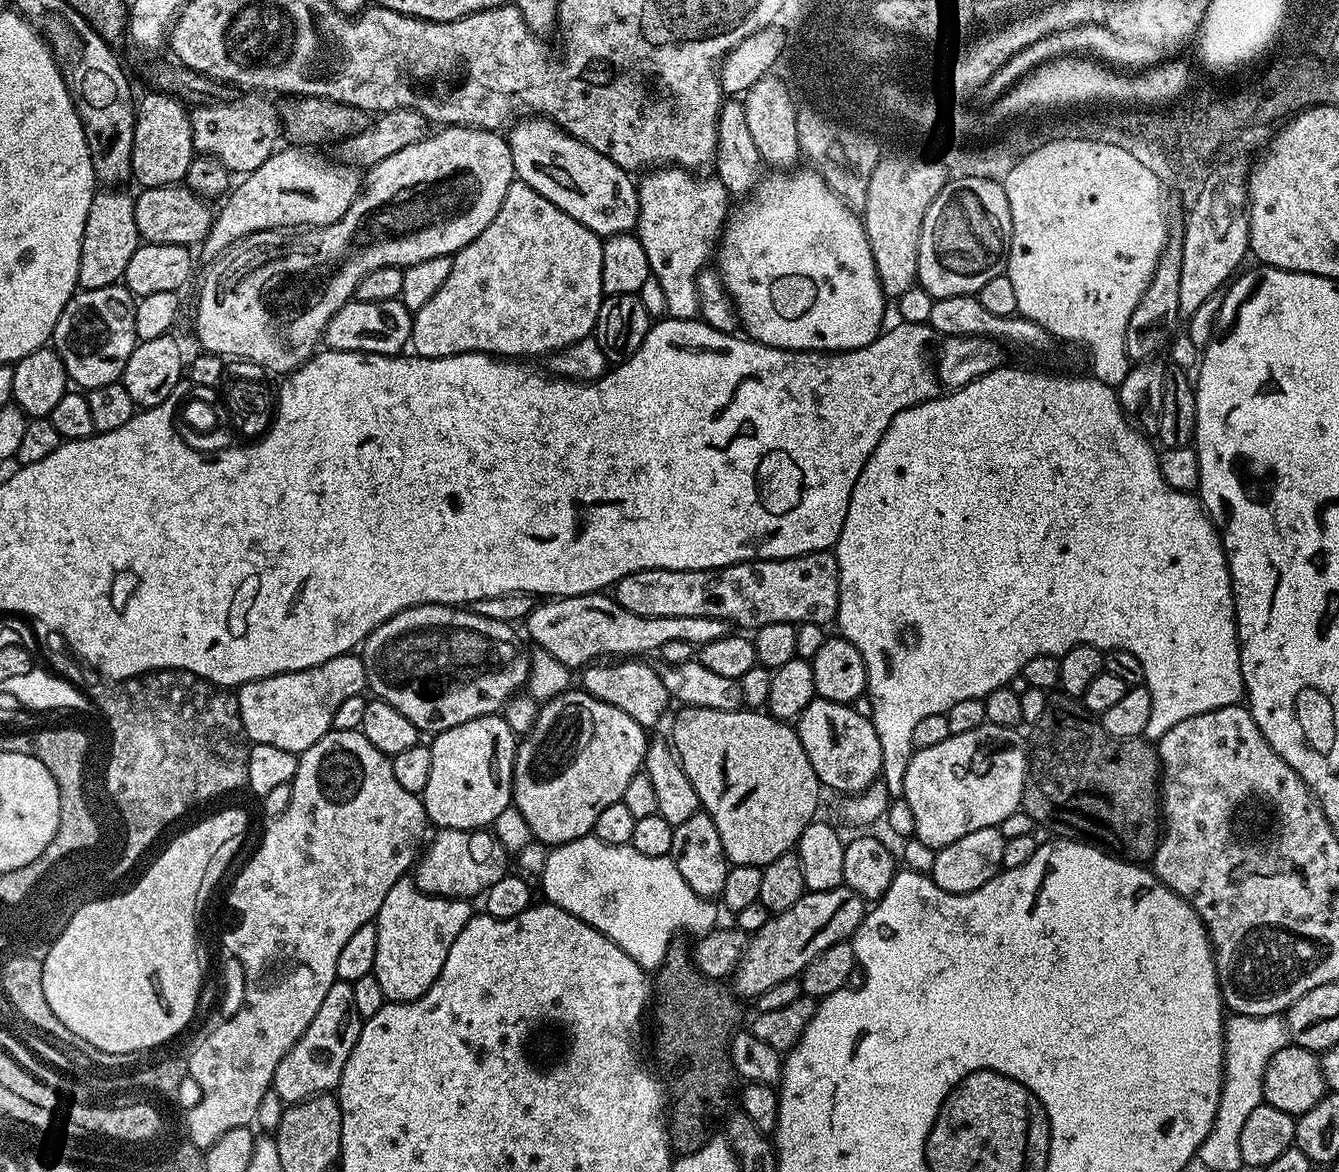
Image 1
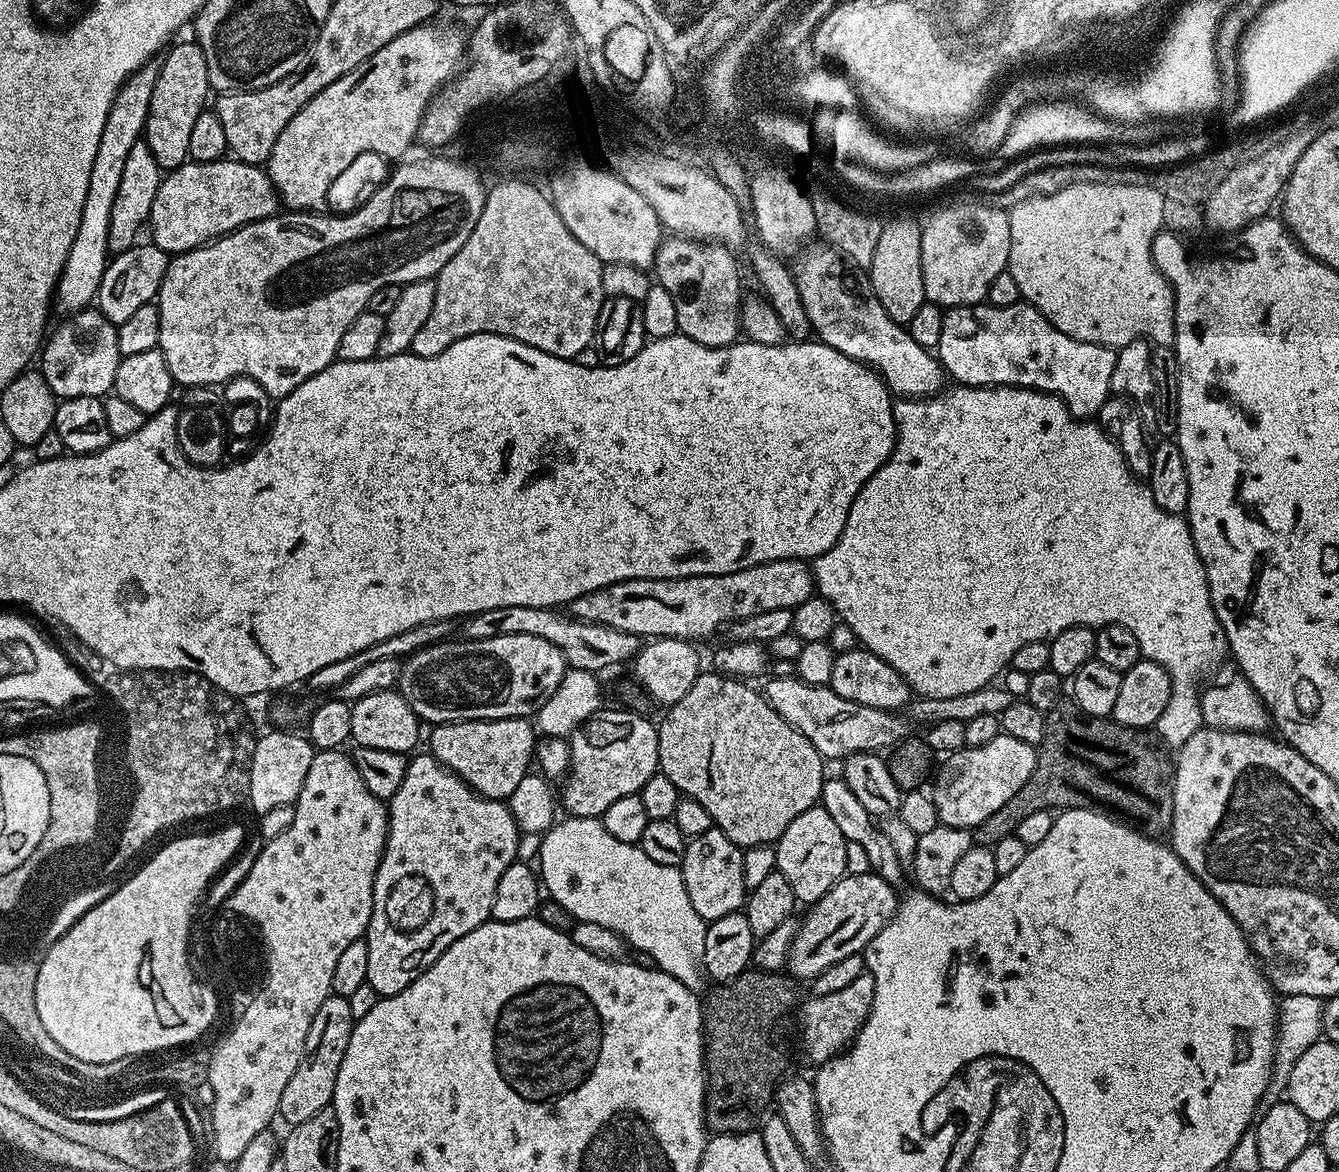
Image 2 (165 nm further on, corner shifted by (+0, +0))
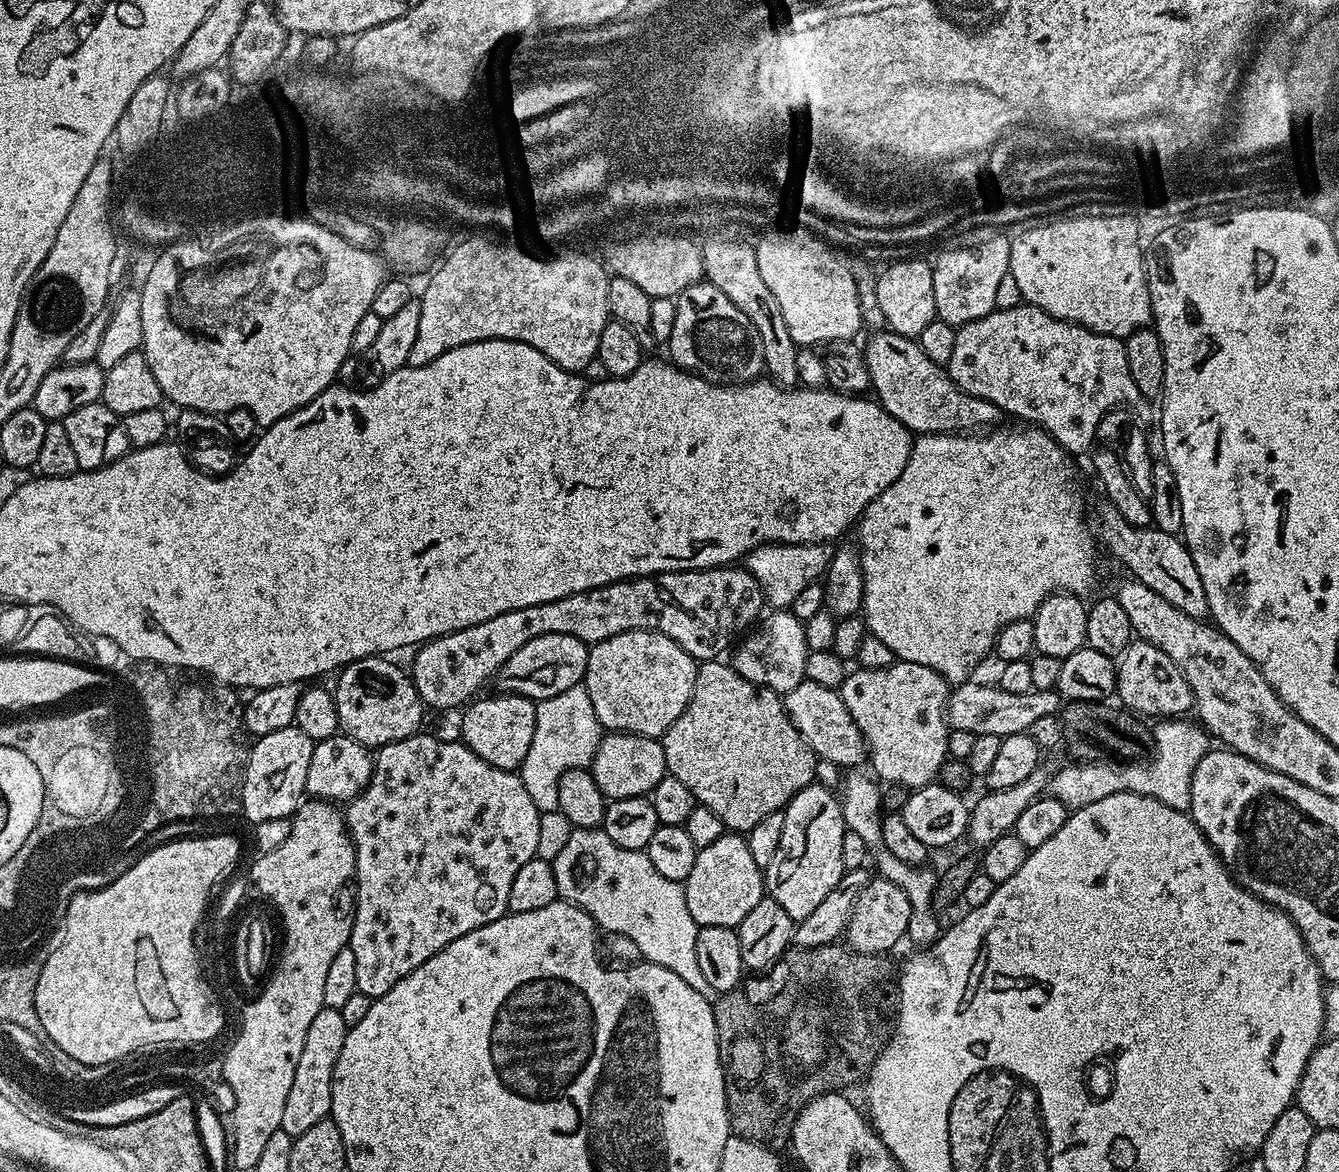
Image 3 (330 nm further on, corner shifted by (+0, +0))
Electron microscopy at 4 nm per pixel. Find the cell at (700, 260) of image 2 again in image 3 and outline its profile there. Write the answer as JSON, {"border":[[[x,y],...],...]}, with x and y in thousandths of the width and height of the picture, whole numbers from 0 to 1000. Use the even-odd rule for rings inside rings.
{"border":[[[528,241],[516,242],[503,255],[503,282],[500,282],[500,288],[497,292],[501,310],[512,317],[530,323],[533,328],[559,328],[571,317],[571,303],[566,282],[563,282],[560,271],[557,271],[557,268],[554,268],[554,265],[551,265],[551,261],[548,261],[548,258],[545,258],[545,254],[536,247],[536,244]]]}

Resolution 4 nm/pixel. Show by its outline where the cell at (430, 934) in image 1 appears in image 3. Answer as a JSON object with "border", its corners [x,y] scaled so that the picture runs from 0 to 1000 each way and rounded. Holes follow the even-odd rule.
{"border":[[[311,626],[306,630],[300,630],[297,633],[287,635],[279,642],[279,658],[278,666],[271,676],[267,677],[258,686],[258,702],[260,711],[263,713],[263,720],[266,724],[266,749],[264,760],[266,763],[266,779],[263,799],[260,802],[260,808],[264,811],[266,833],[267,841],[266,846],[279,852],[288,848],[303,831],[308,829],[315,821],[318,821],[327,811],[330,811],[339,800],[345,800],[345,797],[351,797],[357,790],[363,790],[372,782],[379,778],[381,770],[381,755],[387,747],[387,742],[393,739],[393,735],[401,733],[403,724],[403,700],[404,693],[399,688],[393,671],[390,671],[385,659],[372,657],[372,654],[366,654],[354,643],[343,631],[328,631],[326,628]]]}

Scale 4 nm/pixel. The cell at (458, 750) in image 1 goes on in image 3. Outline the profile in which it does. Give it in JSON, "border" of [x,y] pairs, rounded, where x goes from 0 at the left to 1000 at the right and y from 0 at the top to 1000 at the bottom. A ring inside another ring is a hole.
{"border":[[[359,593],[346,605],[347,608],[344,614],[342,628],[348,637],[357,643],[357,647],[366,650],[366,654],[372,654],[372,657],[385,659],[396,640],[396,633],[399,633],[401,598],[392,594],[370,593]]]}

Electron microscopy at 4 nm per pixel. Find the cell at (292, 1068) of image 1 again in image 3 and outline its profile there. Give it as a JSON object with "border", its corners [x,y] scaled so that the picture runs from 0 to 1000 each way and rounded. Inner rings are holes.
{"border":[[[242,859],[237,862],[235,872],[232,872],[229,890],[226,892],[226,900],[223,903],[223,913],[220,913],[220,924],[217,927],[214,945],[211,946],[209,963],[214,968],[220,971],[225,969],[229,968],[229,964],[232,964],[232,961],[246,955],[248,948],[249,910],[252,906],[252,899],[255,899],[261,876],[252,860]]]}

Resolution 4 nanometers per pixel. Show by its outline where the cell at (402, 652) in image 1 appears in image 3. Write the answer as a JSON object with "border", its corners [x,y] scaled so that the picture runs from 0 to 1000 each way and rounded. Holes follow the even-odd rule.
{"border":[[[405,541],[402,544],[396,544],[393,551],[390,551],[373,570],[369,578],[373,590],[384,594],[392,594],[399,598],[414,596],[414,592],[420,592],[420,589],[426,589],[426,585],[434,583],[438,575],[440,550],[426,541]]]}

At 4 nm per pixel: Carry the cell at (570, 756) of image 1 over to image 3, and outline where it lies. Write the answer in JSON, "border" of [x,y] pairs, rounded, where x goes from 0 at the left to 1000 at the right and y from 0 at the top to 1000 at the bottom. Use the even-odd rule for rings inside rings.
{"border":[[[473,625],[452,627],[444,643],[441,656],[444,667],[447,667],[447,674],[450,674],[455,683],[484,679],[498,657],[495,634],[491,629],[477,628]]]}

